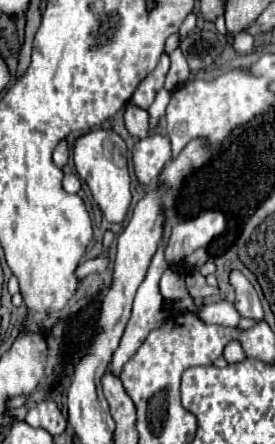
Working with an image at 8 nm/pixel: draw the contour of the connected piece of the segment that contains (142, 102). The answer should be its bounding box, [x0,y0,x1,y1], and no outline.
[131,54,169,110]

